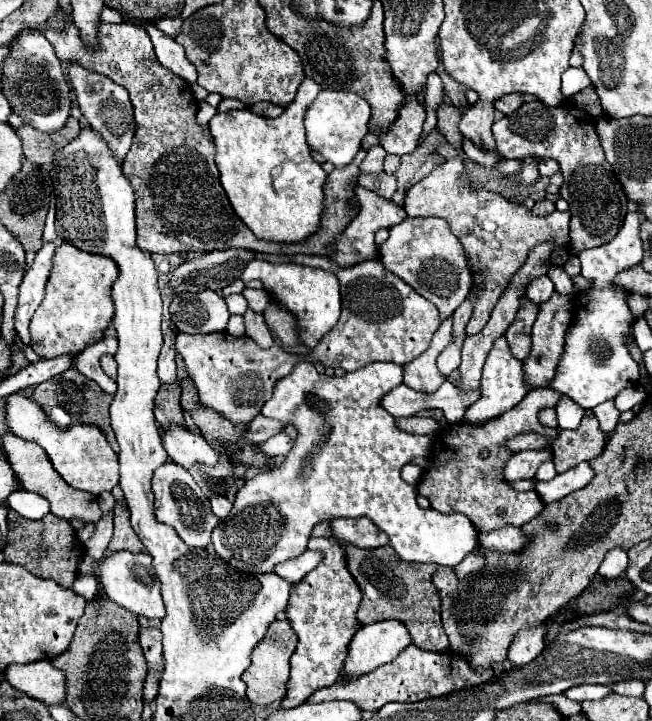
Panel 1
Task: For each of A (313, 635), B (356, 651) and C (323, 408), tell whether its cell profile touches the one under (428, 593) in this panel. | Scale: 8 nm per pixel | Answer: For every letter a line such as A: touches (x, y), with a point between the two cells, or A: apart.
A: touches (353, 576)
B: touches (393, 619)
C: touches (411, 561)

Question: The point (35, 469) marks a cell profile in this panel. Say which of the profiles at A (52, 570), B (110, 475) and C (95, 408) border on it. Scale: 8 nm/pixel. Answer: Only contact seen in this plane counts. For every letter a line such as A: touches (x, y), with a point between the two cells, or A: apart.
A: touches (56, 515)
B: touches (51, 463)
C: apart

